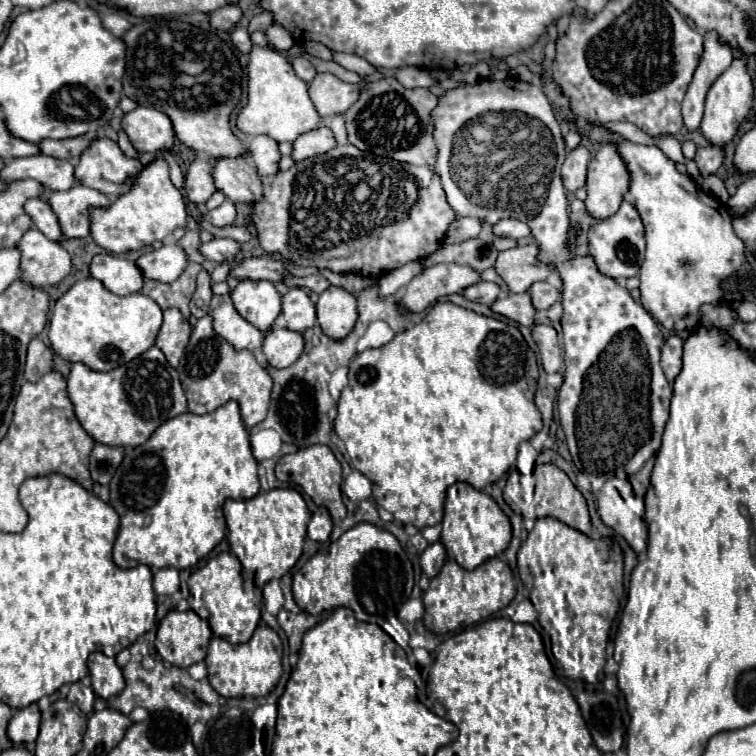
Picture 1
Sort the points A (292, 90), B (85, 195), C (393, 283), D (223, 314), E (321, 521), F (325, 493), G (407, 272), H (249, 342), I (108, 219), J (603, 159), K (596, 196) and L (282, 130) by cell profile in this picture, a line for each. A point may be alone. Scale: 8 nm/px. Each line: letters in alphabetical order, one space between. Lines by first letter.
A L
B
C G
D H
E
F
I
J K

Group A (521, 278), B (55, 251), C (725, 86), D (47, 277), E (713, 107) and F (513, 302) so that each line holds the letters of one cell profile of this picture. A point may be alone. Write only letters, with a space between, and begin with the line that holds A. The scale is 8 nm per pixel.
A
B D
C E
F

